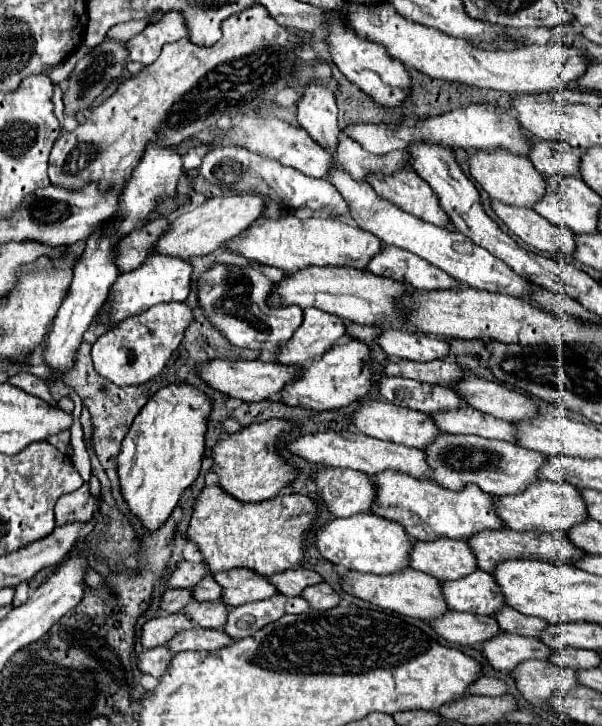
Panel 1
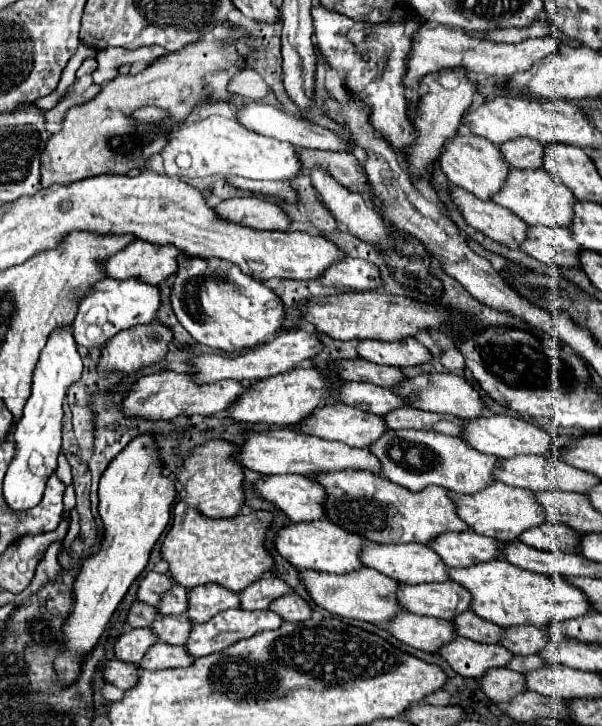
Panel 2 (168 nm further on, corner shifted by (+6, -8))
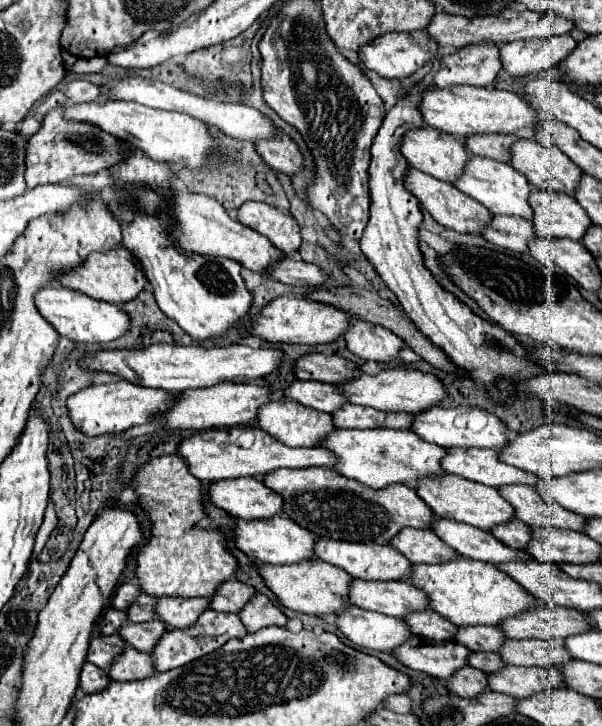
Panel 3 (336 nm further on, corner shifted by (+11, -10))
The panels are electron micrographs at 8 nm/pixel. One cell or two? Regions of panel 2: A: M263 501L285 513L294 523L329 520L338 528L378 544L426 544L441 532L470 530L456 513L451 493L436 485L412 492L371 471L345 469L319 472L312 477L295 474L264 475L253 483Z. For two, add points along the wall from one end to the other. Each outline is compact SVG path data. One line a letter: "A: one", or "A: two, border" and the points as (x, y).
A: two, border (311, 478), (317, 483), (323, 493), (323, 500), (321, 502), (324, 512), (323, 518)

